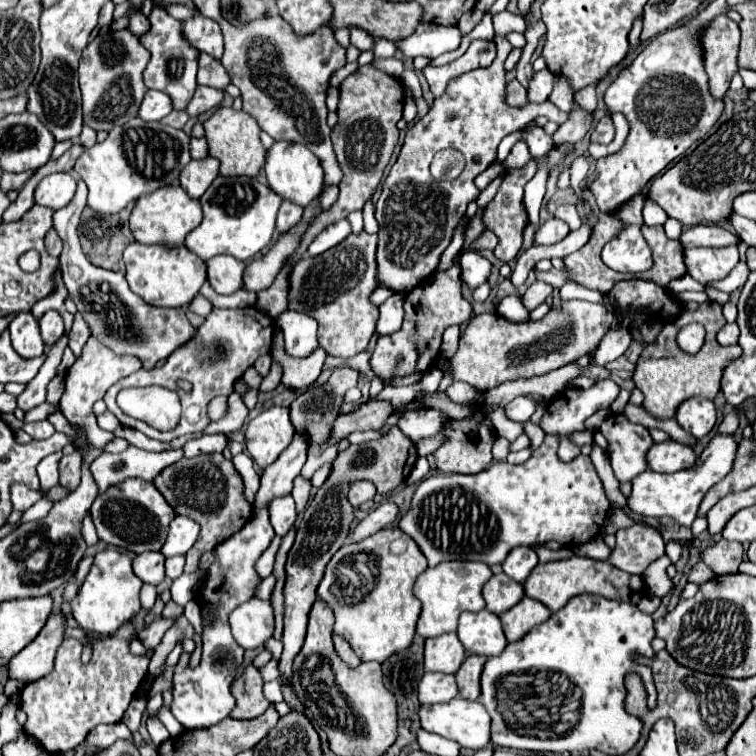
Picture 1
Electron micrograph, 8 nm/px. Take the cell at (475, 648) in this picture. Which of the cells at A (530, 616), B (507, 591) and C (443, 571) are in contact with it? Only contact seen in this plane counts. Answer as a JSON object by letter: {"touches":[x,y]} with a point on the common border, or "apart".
{"A":{"touches":[502,629]},"B":{"touches":[492,611]},"C":{"touches":[466,611]}}

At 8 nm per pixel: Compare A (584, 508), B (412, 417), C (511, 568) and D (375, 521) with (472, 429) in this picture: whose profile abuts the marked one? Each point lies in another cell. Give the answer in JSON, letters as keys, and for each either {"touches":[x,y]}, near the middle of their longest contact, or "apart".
{"A":{"touches":[462,473]},"B":{"touches":[443,423]},"C":"apart","D":"apart"}

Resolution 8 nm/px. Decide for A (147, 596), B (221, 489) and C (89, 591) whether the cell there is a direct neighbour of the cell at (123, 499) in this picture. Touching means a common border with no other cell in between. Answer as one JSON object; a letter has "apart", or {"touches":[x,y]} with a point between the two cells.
{"A":"apart","B":{"touches":[164,497]},"C":{"touches":[116,547]}}

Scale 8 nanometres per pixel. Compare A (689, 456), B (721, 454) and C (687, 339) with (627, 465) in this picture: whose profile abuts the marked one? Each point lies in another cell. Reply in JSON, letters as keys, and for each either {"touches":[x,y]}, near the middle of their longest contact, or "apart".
{"A":{"touches":[646,455]},"B":{"touches":[638,474]},"C":"apart"}

